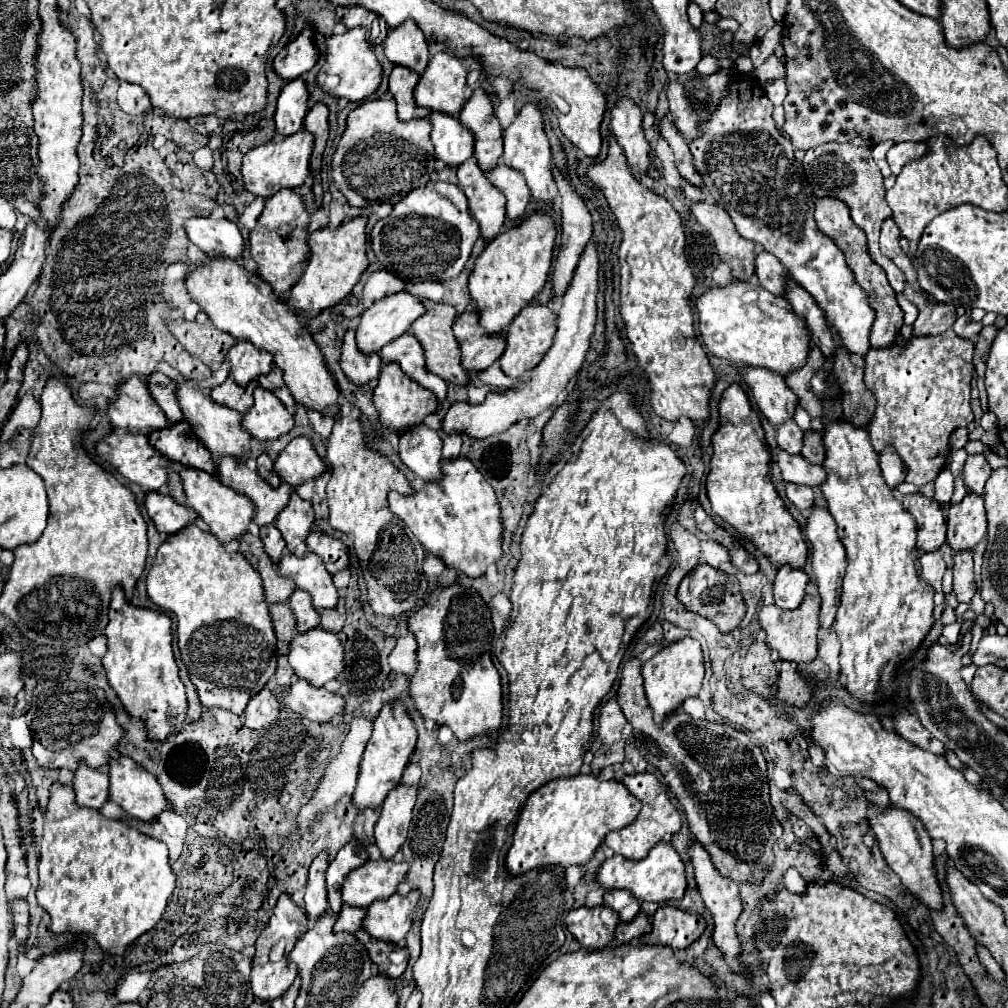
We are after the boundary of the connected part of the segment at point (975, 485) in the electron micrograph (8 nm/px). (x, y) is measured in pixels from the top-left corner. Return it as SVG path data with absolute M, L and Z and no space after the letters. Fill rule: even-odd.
M972 454L966 460L964 466L964 484L976 492L976 494L984 494L984 484L990 478L992 468L988 464L988 460L984 458L984 454Z

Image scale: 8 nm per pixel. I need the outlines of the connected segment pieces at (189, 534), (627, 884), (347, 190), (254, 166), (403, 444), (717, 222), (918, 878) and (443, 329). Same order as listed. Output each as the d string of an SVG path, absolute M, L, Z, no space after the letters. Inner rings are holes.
M188 524L158 548L146 578L146 588L150 600L160 610L170 610L178 618L178 646L182 662L188 668L200 702L208 708L220 706L242 716L250 698L256 696L276 672L276 634L260 574L250 566L244 554L226 552L224 546L218 544L218 538L210 532L200 530L196 524Z
M658 842L642 862L634 862L624 856L612 856L600 866L596 878L606 890L624 888L624 890L630 890L638 900L658 902L658 904L682 900L682 896L686 892L684 862L678 856L678 852L672 848L670 842Z
M396 66L392 70L388 86L398 104L398 114L392 98L364 102L348 114L346 132L332 158L332 176L340 192L348 198L350 206L368 208L372 204L382 202L396 204L410 190L426 186L430 182L430 174L434 172L436 162L436 156L432 158L434 152L434 146L430 142L432 124L428 118L432 110L418 106L414 100L414 88L418 84L418 78L420 78L418 72L410 72L410 68L404 66Z
M298 130L296 134L270 140L258 148L246 152L242 160L242 176L246 190L254 196L270 198L282 188L298 188L310 174L310 154L314 148L314 136L308 130Z
M418 424L402 432L398 442L400 460L422 480L436 482L442 478L440 470L440 454L442 454L442 440L440 434L430 430L426 424Z
M694 204L692 214L710 232L720 258L730 266L736 280L750 280L754 276L754 244L742 240L728 212L714 204Z
M868 808L870 816L870 828L874 830L880 850L888 862L888 866L900 876L902 884L928 908L940 912L944 908L942 904L942 890L938 884L936 868L934 868L934 856L932 856L932 838L928 836L926 828L914 820L908 812L898 812L898 808L886 808L878 812L876 808Z
M422 300L422 302L426 304L426 312L424 312L424 316L420 316L412 324L410 332L420 340L420 344L426 350L426 368L430 372L438 374L444 382L466 386L470 382L470 376L460 364L460 344L458 344L458 340L452 334L452 324L454 324L454 318L456 318L454 306L436 304L436 302L430 302L430 300Z

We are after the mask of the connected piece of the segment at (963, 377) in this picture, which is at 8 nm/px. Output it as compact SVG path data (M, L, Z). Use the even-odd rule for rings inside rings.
M946 330L936 336L910 338L902 350L890 346L880 350L870 350L866 356L864 382L878 400L876 414L868 426L872 446L876 452L880 452L886 444L894 444L898 454L902 456L904 466L908 468L906 480L916 486L936 480L938 472L944 468L946 458L950 454L950 446L948 446L950 434L956 428L968 426L974 420L974 414L970 410L970 382L974 376L972 356L974 356L974 344L970 340L962 340L952 330Z

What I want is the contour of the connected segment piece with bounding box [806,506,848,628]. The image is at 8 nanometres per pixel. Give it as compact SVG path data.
M814 506L814 512L810 512L808 524L806 524L806 538L812 550L812 570L814 570L814 578L818 584L818 592L822 598L822 608L820 608L820 624L822 628L830 628L834 624L834 616L840 604L840 592L842 592L842 576L846 572L846 550L842 546L842 542L838 540L836 534L836 524L834 518L830 516L830 512L822 506Z

